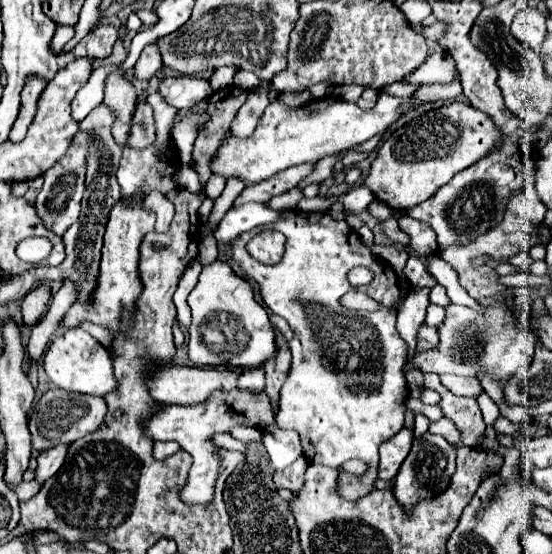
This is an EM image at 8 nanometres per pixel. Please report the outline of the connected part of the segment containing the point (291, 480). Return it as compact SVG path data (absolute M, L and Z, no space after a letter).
M298 457L292 465L288 465L286 469L282 471L276 471L274 473L274 483L276 487L284 487L284 489L290 489L290 491L300 491L302 485L304 485L304 475L302 475L302 463L306 459L304 457Z

